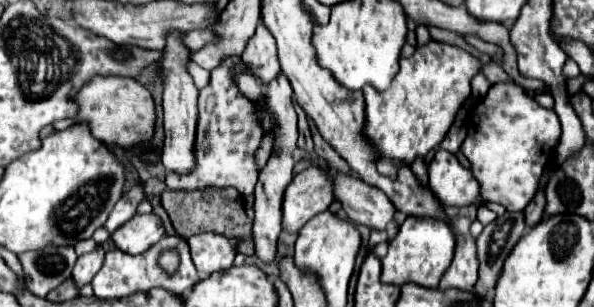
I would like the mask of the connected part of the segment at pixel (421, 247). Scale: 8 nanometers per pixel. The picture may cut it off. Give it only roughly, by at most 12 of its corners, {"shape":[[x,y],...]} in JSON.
{"shape":[[407,216],[381,280],[437,288],[455,236],[445,220]]}

